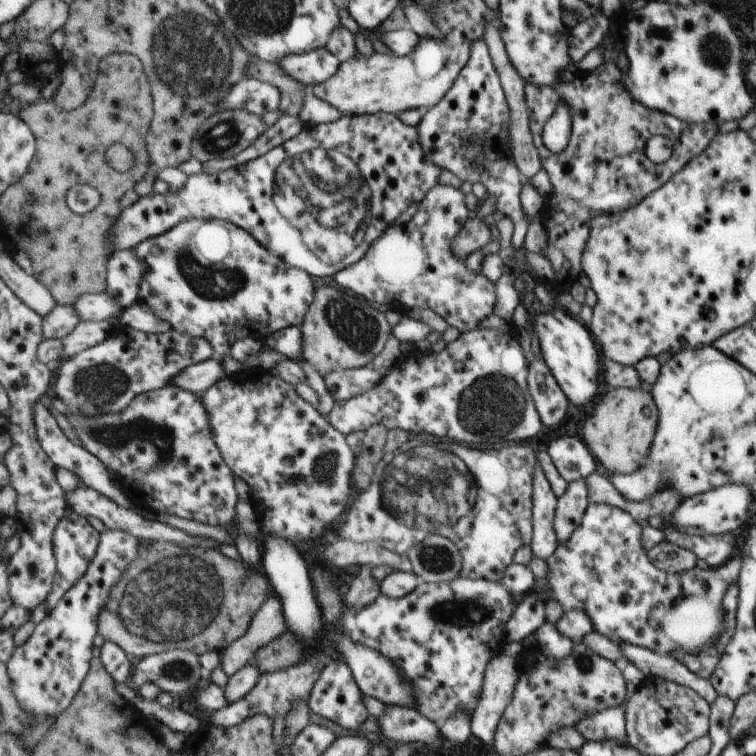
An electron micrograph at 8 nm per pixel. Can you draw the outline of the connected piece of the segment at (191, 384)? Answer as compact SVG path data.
M206 358L201 363L194 364L174 375L172 384L168 385L194 393L199 397L213 384L216 384L222 377L226 376L221 363L218 358Z

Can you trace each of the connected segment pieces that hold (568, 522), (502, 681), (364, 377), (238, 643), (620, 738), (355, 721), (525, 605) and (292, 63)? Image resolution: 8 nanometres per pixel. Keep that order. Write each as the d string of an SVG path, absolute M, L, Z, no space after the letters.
M574 481L568 484L565 494L557 498L557 507L555 508L553 525L558 544L565 541L571 532L574 532L588 505L585 482Z
M495 654L488 663L478 704L471 714L471 731L484 744L493 744L495 730L510 704L519 672L516 658Z
M372 368L340 369L323 375L335 401L345 401L361 395L381 382L381 376Z
M273 593L265 600L265 606L257 612L249 630L225 648L222 666L227 676L242 670L252 662L259 648L282 636L286 630L288 628L281 600Z
M624 704L592 715L571 718L571 724L585 736L587 741L613 740L619 745L628 744Z
M331 658L330 662L325 664L321 670L320 676L315 680L310 696L306 701L314 714L336 722L338 726L342 726L346 730L353 730L355 734L362 734L360 728L369 716L364 705L363 695L352 676L350 667L344 661Z
M530 592L516 607L506 625L506 640L522 641L546 622L545 604L538 592Z
M326 47L302 54L286 55L278 64L289 77L306 86L328 80L340 66L338 58Z

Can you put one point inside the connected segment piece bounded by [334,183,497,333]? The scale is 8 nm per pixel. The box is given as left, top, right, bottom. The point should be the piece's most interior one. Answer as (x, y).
(414, 264)

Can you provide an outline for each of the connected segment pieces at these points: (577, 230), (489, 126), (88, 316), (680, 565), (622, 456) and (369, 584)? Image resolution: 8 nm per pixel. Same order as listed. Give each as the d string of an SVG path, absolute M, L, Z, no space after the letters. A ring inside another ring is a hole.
M608 60L595 70L580 74L573 82L559 82L554 87L532 85L527 90L526 104L529 110L529 125L533 141L539 152L542 166L554 185L554 190L550 194L550 206L552 206L550 210L552 211L539 215L549 236L545 256L556 268L555 271L557 278L561 279L560 282L562 281L568 286L578 281L580 272L582 272L581 258L590 236L590 219L600 213L623 211L638 204L643 198L670 181L695 156L702 154L718 133L718 126L714 123L687 123L675 116L648 108L645 104L635 101L622 84L623 74L621 72L616 62ZM562 101L566 101L572 111L571 137L568 146L562 152L553 153L543 143L542 131L546 121L554 114L557 104ZM654 135L668 137L673 142L672 156L664 164L652 164L645 155L647 140Z
M485 39L470 44L465 67L452 88L432 108L425 110L416 127L422 150L442 170L450 170L464 182L481 182L489 196L497 198L497 210L513 222L513 245L522 247L531 218L521 205L524 180L513 159L509 138L510 107Z
M82 293L73 302L74 310L78 313L80 321L106 321L122 314L121 306L108 296L108 293Z
M667 538L647 551L647 555L655 567L672 574L689 571L698 560L694 552L672 544Z
M626 387L608 390L588 417L584 442L598 464L610 474L627 475L637 471L648 456L658 419L659 410L650 391Z
M362 565L360 574L352 578L348 591L344 594L345 606L351 613L360 613L381 594L379 581L373 577L372 569L373 566Z

